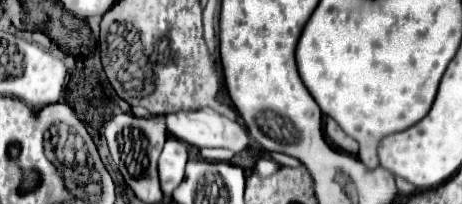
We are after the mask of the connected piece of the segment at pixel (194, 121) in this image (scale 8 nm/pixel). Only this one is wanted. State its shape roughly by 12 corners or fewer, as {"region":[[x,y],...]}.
{"region":[[213,109],[167,115],[173,137],[193,147],[249,145],[243,125]]}

